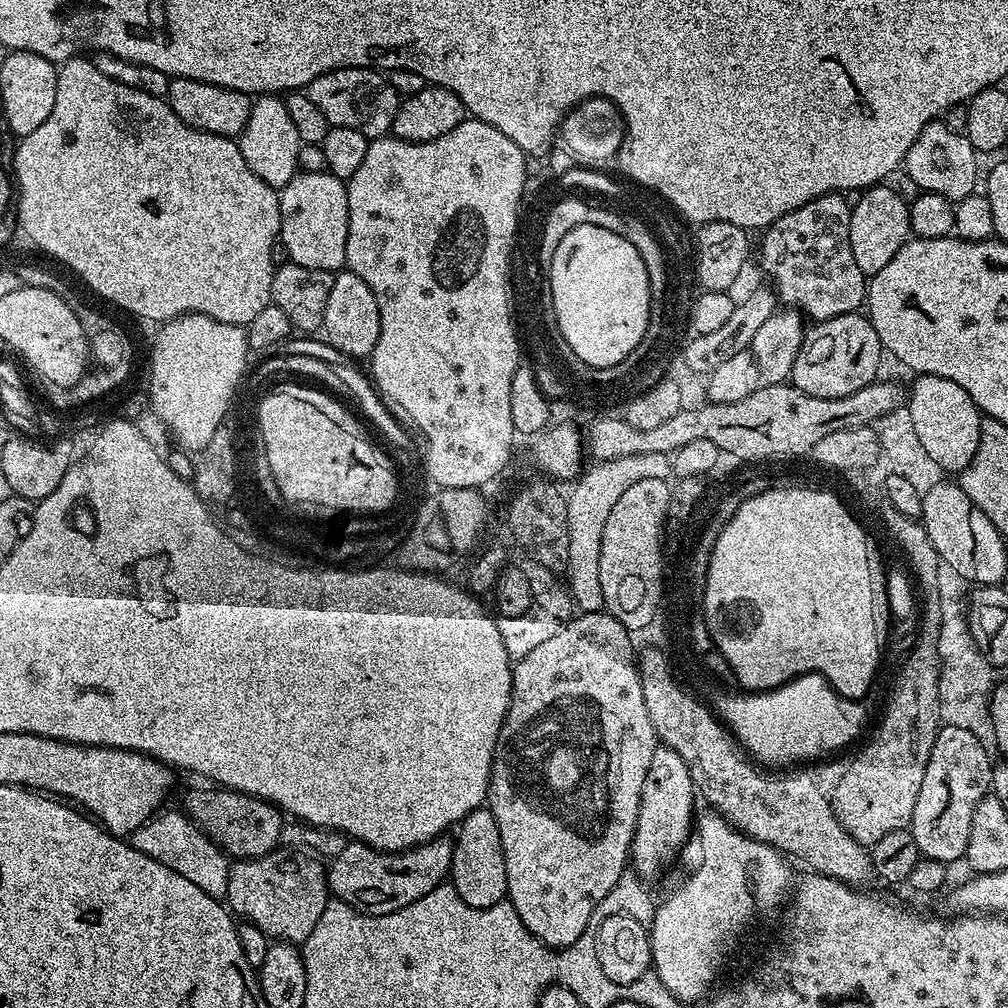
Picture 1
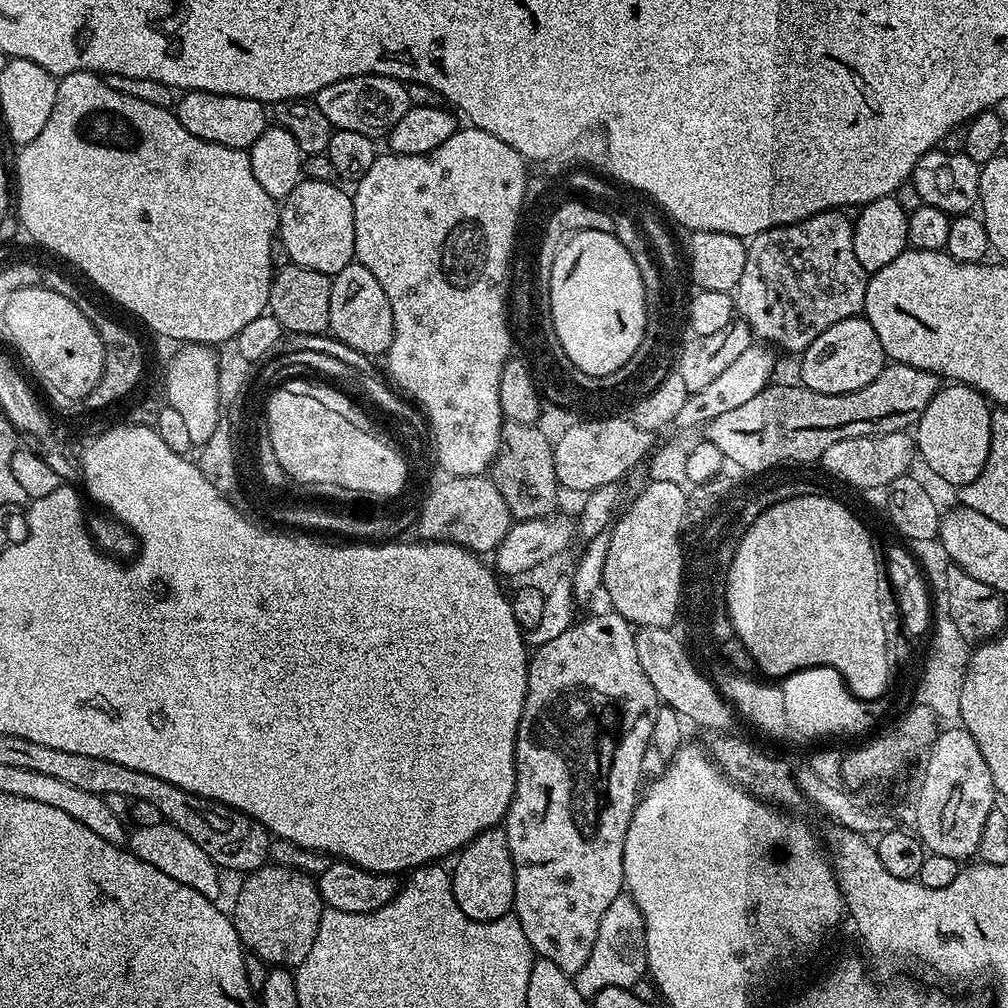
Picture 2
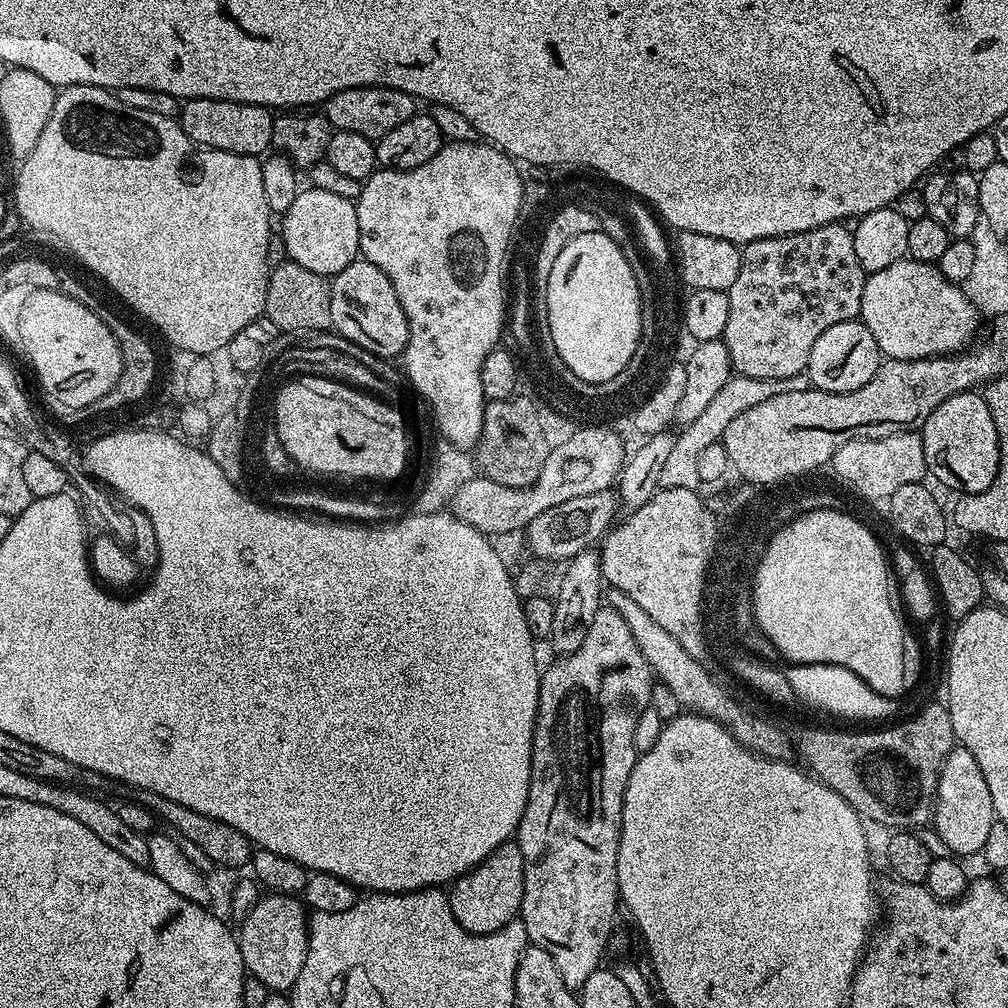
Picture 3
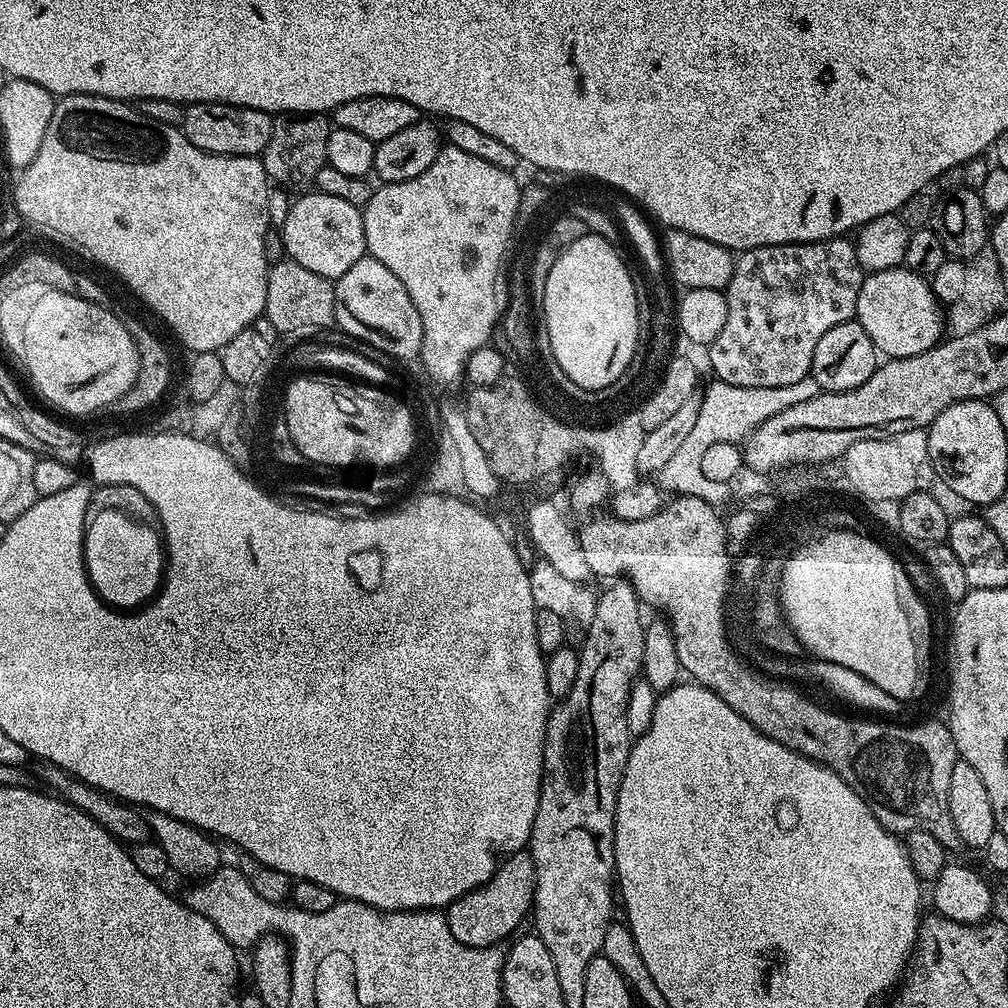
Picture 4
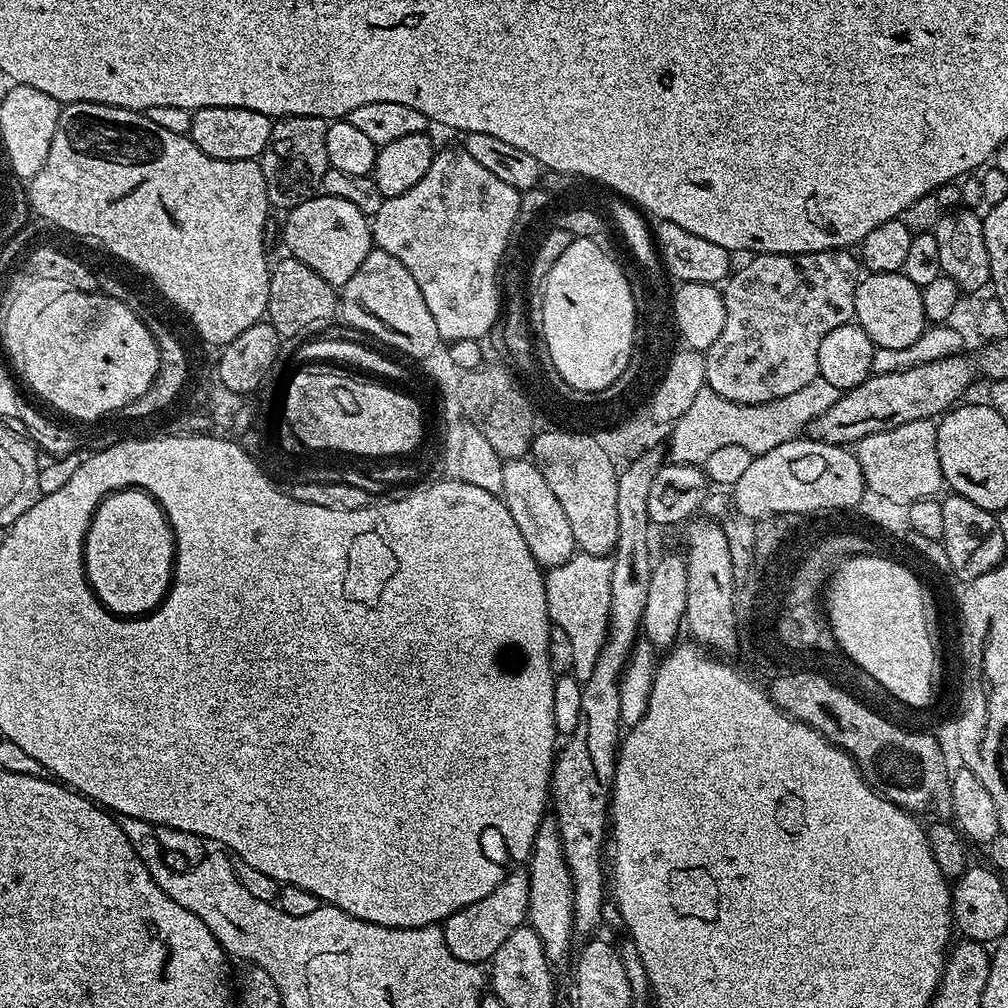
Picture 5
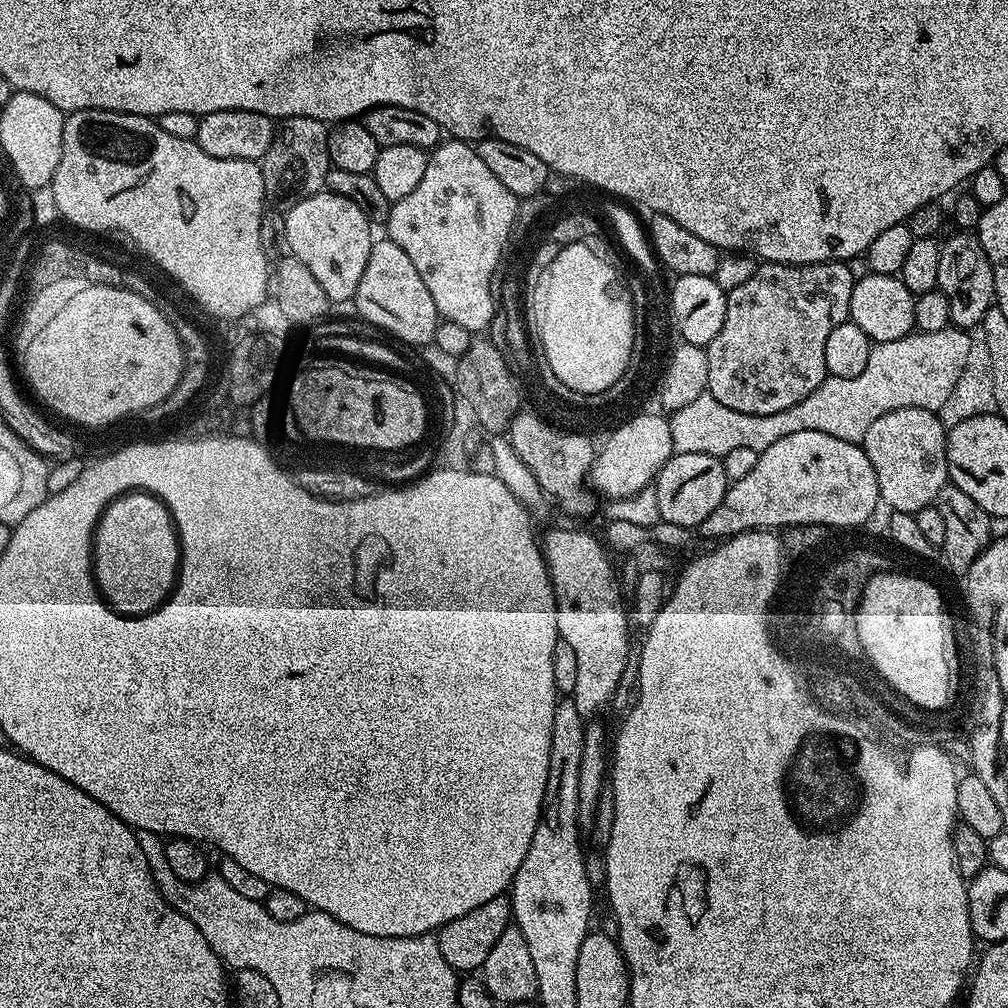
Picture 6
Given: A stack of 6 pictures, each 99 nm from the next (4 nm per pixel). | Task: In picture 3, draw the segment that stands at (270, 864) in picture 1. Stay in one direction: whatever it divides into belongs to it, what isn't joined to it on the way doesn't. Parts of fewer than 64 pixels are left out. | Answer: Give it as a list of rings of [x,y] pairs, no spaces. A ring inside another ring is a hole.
[[[279,894],[261,895],[239,923],[240,953],[247,975],[258,978],[269,993],[291,993],[298,982],[298,974],[302,974],[302,962],[306,962],[308,953],[310,916],[303,899]]]

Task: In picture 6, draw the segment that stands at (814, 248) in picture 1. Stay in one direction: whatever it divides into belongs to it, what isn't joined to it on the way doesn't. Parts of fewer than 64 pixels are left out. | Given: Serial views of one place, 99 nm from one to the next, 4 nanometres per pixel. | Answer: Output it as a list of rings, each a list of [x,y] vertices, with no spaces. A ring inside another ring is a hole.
[[[831,260],[821,264],[770,264],[761,263],[750,276],[740,286],[727,291],[728,305],[726,306],[726,322],[722,322],[722,330],[718,330],[718,338],[714,338],[706,345],[708,361],[710,362],[710,378],[708,379],[708,393],[722,406],[730,406],[730,410],[738,410],[742,414],[754,414],[755,416],[765,416],[766,414],[778,414],[778,410],[790,410],[790,406],[798,406],[802,398],[814,394],[818,386],[828,375],[826,370],[826,338],[830,338],[830,330],[834,326],[845,323],[849,319],[850,294],[854,283],[854,275],[847,263],[843,260]]]

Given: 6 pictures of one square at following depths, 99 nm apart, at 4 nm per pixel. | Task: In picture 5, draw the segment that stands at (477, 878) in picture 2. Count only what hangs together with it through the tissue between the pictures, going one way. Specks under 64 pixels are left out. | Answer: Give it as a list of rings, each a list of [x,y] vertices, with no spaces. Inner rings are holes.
[[[509,871],[486,898],[478,898],[478,902],[470,902],[470,906],[462,906],[454,914],[450,914],[442,922],[446,946],[454,958],[462,958],[462,962],[483,965],[491,961],[492,956],[514,934],[514,930],[525,927],[530,906],[530,878],[527,871]]]

